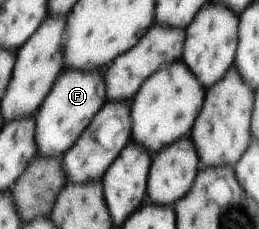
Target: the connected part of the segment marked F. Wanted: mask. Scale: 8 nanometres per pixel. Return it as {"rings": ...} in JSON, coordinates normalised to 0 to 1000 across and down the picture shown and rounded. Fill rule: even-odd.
{"rings":[[[243,301],[239,314],[243,323],[232,319],[212,345],[212,367],[201,367],[189,410],[174,419],[158,472],[135,498],[151,507],[135,629],[151,629],[158,690],[236,686],[282,638],[297,594],[336,559],[336,541],[351,533],[367,489],[390,480],[398,454],[398,358],[409,349],[382,314],[351,314],[351,306],[259,314],[259,301]]]}

